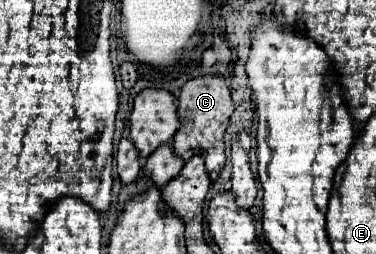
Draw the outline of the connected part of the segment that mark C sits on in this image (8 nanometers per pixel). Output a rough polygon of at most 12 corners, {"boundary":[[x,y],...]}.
{"boundary":[[220,75],[188,81],[178,97],[174,153],[202,155],[206,171],[226,163],[234,113]]}

